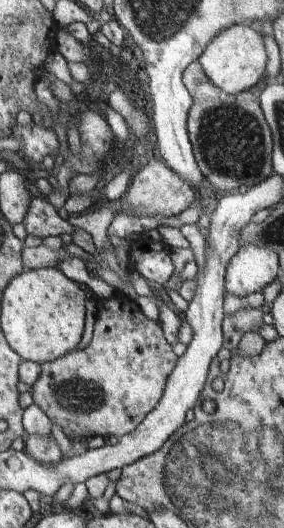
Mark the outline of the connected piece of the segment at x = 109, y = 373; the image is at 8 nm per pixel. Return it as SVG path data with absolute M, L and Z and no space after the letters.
M115 293L100 309L96 317L94 332L90 345L83 350L74 350L61 358L41 364L42 373L40 379L32 386L31 395L33 403L39 405L54 423L61 427L63 433L72 443L72 455L80 456L86 449L86 439L90 437L90 429L84 427L70 427L68 419L74 413L92 413L92 411L104 411L104 431L102 436L116 437L118 440L125 435L137 430L137 427L152 413L161 402L165 394L165 387L169 381L169 375L177 367L178 355L170 343L166 341L166 335L162 331L160 322L150 319L143 311L142 306L126 293Z

